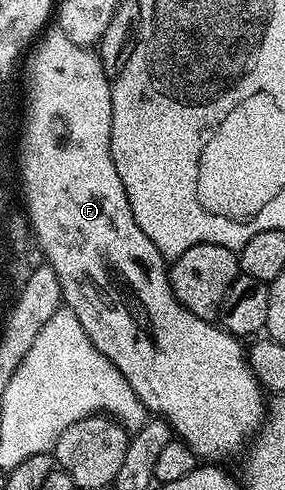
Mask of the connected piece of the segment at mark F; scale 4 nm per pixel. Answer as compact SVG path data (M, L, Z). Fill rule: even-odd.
M53 28L50 34L49 32L50 30L36 43L35 49L37 48L37 51L34 52L33 59L29 62L29 84L27 84L27 90L31 94L31 112L29 114L31 133L25 138L23 178L20 180L19 186L25 189L25 206L29 209L27 219L32 237L35 239L36 245L41 247L44 261L60 278L64 305L71 312L75 312L75 316L79 320L79 324L83 324L91 344L95 344L95 348L99 348L99 352L103 352L103 356L107 356L107 360L111 360L111 364L115 364L115 368L119 368L119 372L125 377L127 384L131 384L135 396L139 396L146 411L150 415L164 418L169 423L170 431L180 441L188 444L197 453L198 459L208 460L213 464L224 463L224 458L233 458L241 449L244 451L250 439L260 431L267 417L266 391L263 389L260 379L249 366L249 355L242 339L228 334L216 321L208 322L195 316L195 312L191 312L179 302L171 288L167 259L159 252L159 248L155 248L155 244L151 244L151 239L144 234L143 228L139 228L139 224L135 224L135 212L131 212L131 200L127 200L123 180L119 180L119 172L115 172L115 160L109 154L113 87L111 79L105 75L100 57L92 49L75 44L75 40L68 38L60 28ZM233 397L241 398L241 418L233 419L233 410L229 407L229 398Z

